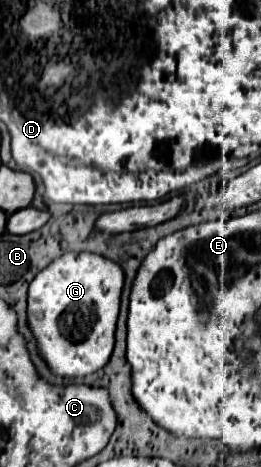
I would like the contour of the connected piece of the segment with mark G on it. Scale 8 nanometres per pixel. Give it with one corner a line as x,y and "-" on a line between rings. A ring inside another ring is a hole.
69,251
49,263
29,285
29,327
43,359
61,377
83,377
101,369
113,351
113,329
119,315
123,269
95,253
-
83,317
83,335
81,335

